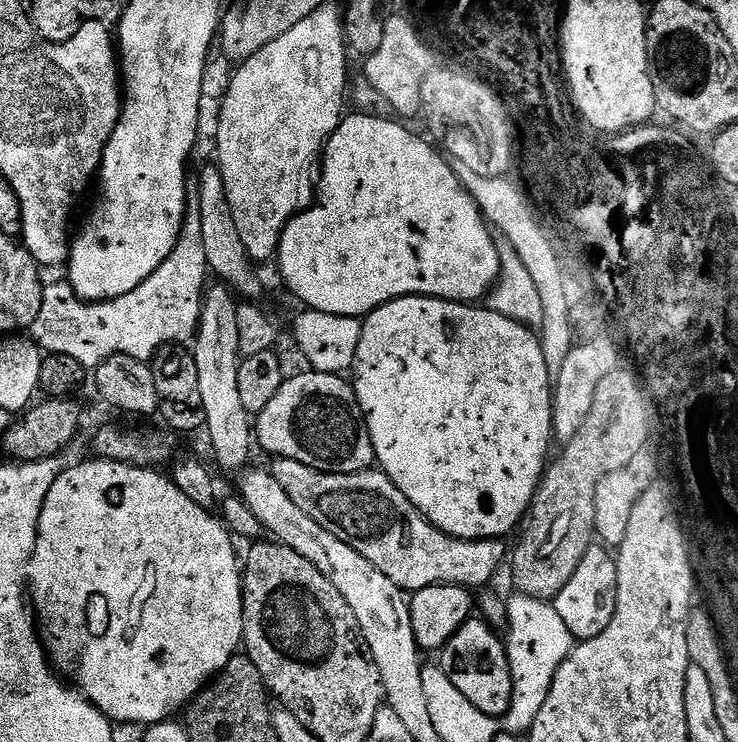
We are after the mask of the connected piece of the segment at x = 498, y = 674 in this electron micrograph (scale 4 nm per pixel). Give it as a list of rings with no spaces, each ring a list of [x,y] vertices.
[[[483,618],[468,619],[452,635],[450,642],[446,642],[446,646],[440,649],[438,664],[448,675],[450,682],[454,682],[454,686],[458,686],[458,690],[462,690],[462,694],[466,694],[466,698],[470,698],[470,702],[474,702],[474,706],[478,706],[478,710],[482,710],[482,714],[502,717],[508,713],[508,708],[512,704],[512,671],[505,641],[502,639],[501,633],[499,636],[496,632],[499,631]]]

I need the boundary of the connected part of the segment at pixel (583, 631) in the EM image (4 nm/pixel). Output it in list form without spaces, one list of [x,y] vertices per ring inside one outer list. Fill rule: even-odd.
[[[594,546],[586,550],[586,558],[582,558],[582,566],[574,570],[574,578],[562,586],[554,601],[562,622],[566,622],[566,630],[577,641],[593,640],[610,626],[610,618],[614,618],[614,610],[618,602],[618,570],[615,555],[607,547]]]

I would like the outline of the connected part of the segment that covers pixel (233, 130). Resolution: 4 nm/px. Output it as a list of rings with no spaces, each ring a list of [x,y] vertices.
[[[326,2],[318,10],[314,10],[314,14],[302,18],[302,22],[298,22],[298,26],[290,26],[290,30],[286,30],[286,34],[278,34],[278,38],[274,38],[274,42],[266,42],[266,46],[262,46],[262,50],[248,56],[232,73],[230,90],[226,90],[226,102],[222,102],[222,114],[218,122],[218,138],[214,145],[214,152],[217,157],[220,155],[218,167],[226,182],[226,198],[232,207],[234,223],[238,226],[238,238],[242,238],[242,246],[246,246],[248,257],[253,262],[268,260],[271,256],[273,259],[277,255],[280,240],[284,237],[288,223],[313,203],[312,163],[315,162],[319,152],[321,155],[325,151],[328,141],[335,137],[336,128],[340,125],[346,112],[344,91],[348,88],[348,56],[350,57],[350,49],[346,35],[345,13],[342,11],[341,5],[339,8],[332,2]]]

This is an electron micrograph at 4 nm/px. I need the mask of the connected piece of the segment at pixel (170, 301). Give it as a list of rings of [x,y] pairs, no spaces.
[[[189,183],[186,194],[186,210],[184,211],[184,225],[180,231],[180,240],[174,250],[142,282],[142,286],[134,286],[130,294],[122,294],[113,300],[97,300],[89,302],[80,299],[71,284],[49,283],[44,289],[42,310],[38,310],[38,318],[32,323],[30,334],[36,344],[48,354],[66,354],[76,358],[87,369],[95,369],[108,357],[128,356],[148,362],[155,356],[158,349],[166,344],[189,343],[196,335],[200,326],[200,309],[204,302],[206,285],[210,280],[210,269],[206,262],[206,246],[202,246],[202,202],[198,198],[198,183]]]

